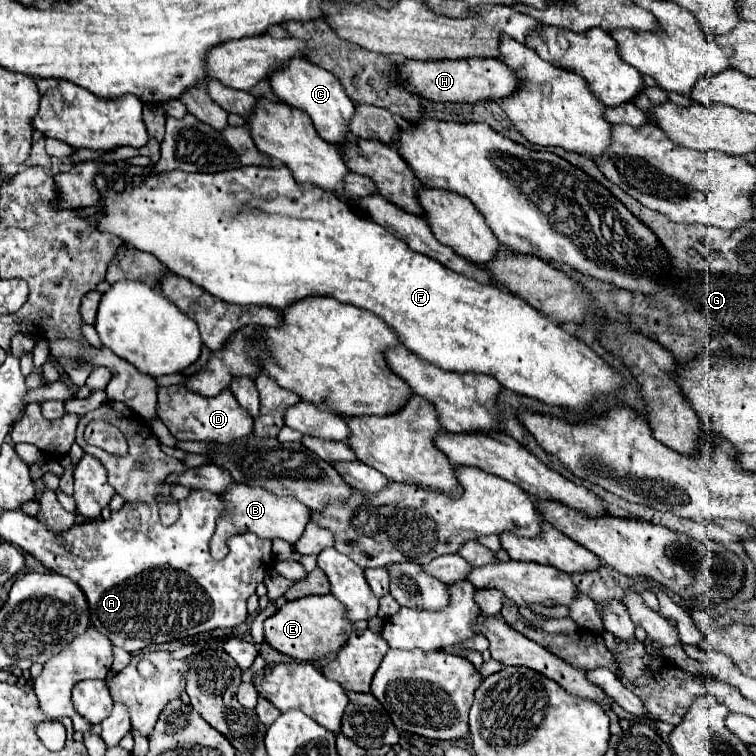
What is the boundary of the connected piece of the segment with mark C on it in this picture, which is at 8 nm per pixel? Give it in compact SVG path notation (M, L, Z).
M295 56L295 60L289 60L289 64L285 64L283 68L277 68L277 72L273 72L273 76L269 76L269 86L283 102L307 112L309 118L313 120L317 134L325 142L337 144L337 142L345 140L347 124L355 112L355 106L345 96L341 82L331 72L325 72L323 68L319 68L317 64L309 62L303 56Z

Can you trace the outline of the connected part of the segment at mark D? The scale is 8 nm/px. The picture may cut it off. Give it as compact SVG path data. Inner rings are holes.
M185 386L159 388L157 414L177 440L197 440L197 442L229 442L247 436L253 430L253 416L237 404L231 392L225 388L213 398L205 398Z

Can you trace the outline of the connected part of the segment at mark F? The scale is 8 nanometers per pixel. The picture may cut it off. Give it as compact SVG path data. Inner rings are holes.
M245 166L217 174L187 174L181 170L159 174L153 168L139 186L131 184L123 192L111 190L103 174L95 176L95 184L105 202L103 216L97 220L101 232L111 232L125 240L127 246L153 254L169 272L191 280L227 304L283 310L307 296L331 296L381 316L395 330L403 346L439 368L461 374L489 374L517 394L567 410L583 410L601 394L623 386L619 372L559 324L525 304L525 300L493 284L465 278L433 258L413 252L383 226L351 212L335 194L297 182L287 166Z

